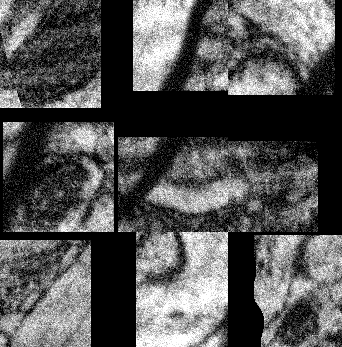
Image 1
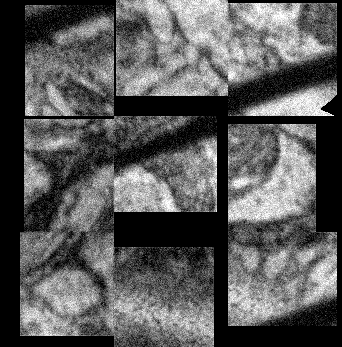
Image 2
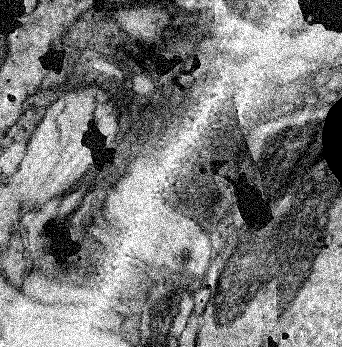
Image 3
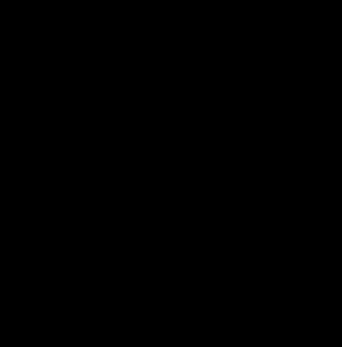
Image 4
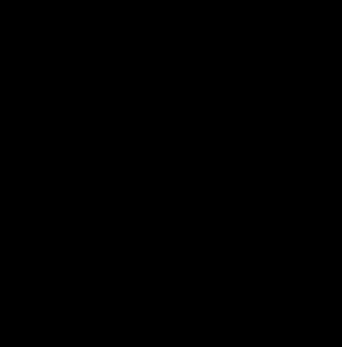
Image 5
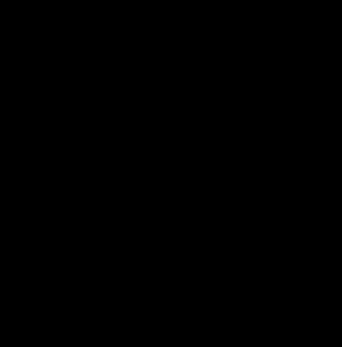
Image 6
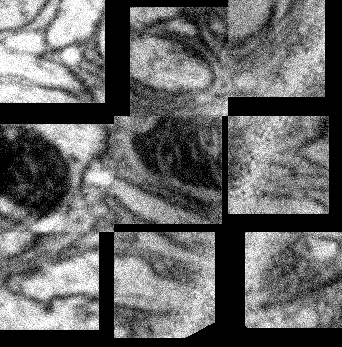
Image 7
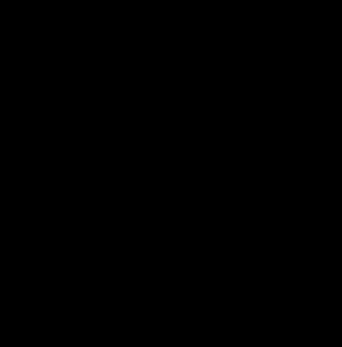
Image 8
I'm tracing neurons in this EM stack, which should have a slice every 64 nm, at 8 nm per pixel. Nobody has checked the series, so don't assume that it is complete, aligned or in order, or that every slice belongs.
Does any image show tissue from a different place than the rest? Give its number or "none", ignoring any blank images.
7

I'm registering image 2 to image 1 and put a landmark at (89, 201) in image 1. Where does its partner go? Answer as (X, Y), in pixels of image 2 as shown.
(59, 110)

